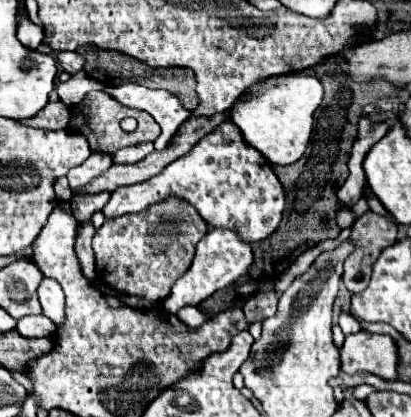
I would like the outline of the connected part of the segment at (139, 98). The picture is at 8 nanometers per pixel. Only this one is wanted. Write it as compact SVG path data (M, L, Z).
M121 84L107 86L105 92L125 106L135 104L139 110L149 112L155 122L159 122L161 134L155 140L155 150L165 150L171 138L175 136L177 128L191 116L191 112L185 110L183 104L167 90L151 90L139 84Z

